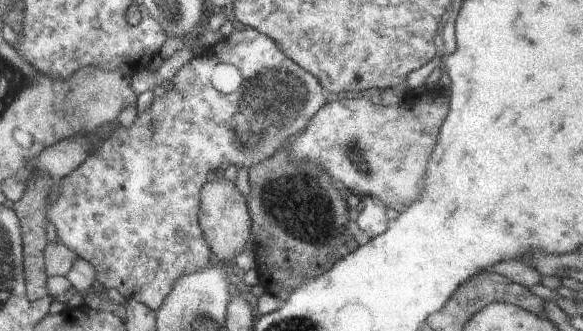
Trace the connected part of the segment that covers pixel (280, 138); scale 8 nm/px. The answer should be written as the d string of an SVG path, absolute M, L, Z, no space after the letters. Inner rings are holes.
M245 27L243 30L234 30L227 38L207 46L197 56L184 64L172 78L173 89L165 91L163 96L154 97L149 110L137 114L133 123L126 127L121 124L115 128L113 134L105 140L99 140L98 144L85 157L85 160L67 176L56 180L59 197L46 206L46 217L48 222L55 226L58 240L77 257L89 262L96 270L96 279L105 288L115 288L119 294L127 299L135 299L146 304L151 310L158 311L167 298L178 279L185 275L196 273L211 267L214 259L208 243L203 238L199 224L200 190L207 182L210 170L225 170L224 178L234 182L237 179L237 168L251 168L267 158L273 158L289 138L295 138L293 134L301 134L315 113L327 103L323 95L321 83L310 72L301 65L293 62L281 52L274 40L267 35L261 34L253 27Z

